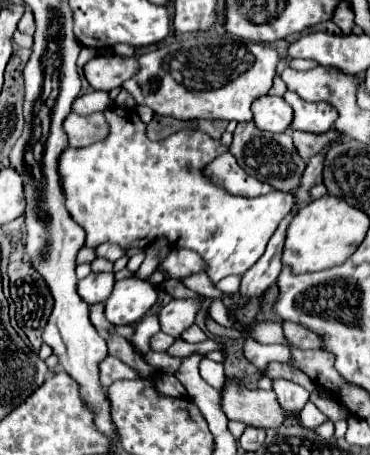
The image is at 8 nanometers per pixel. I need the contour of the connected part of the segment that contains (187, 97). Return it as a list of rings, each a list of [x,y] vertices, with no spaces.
[[[184,37],[140,57],[140,73],[124,81],[124,89],[136,99],[138,105],[148,105],[158,115],[176,119],[226,119],[226,121],[252,121],[250,105],[268,93],[278,67],[278,51],[270,45],[242,41],[238,37]]]

